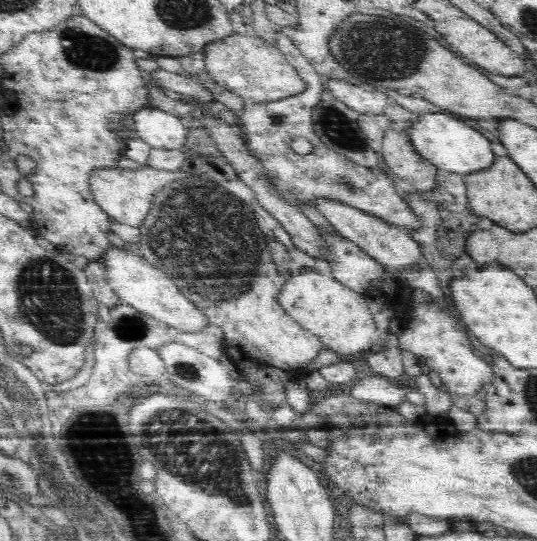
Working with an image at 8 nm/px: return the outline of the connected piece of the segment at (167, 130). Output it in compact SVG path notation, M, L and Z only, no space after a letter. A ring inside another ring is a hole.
M160 109L138 110L134 115L137 138L147 142L153 149L174 150L182 148L187 139L188 128L182 120Z

